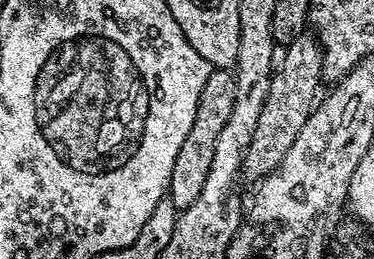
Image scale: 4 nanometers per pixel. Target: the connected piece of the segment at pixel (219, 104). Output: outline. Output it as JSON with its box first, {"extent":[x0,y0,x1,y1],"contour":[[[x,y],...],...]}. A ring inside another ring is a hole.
{"extent":[166,68,235,211],"contour":[[[213,68],[210,76],[206,76],[202,96],[198,96],[194,124],[190,124],[190,132],[186,132],[182,148],[178,148],[178,160],[174,160],[174,172],[170,172],[166,197],[176,205],[177,211],[190,208],[190,204],[198,200],[198,195],[206,185],[206,176],[210,176],[210,164],[214,161],[214,148],[218,145],[218,136],[221,135],[222,128],[226,128],[226,120],[230,120],[230,108],[234,108],[235,95],[235,73],[228,68]]]}

